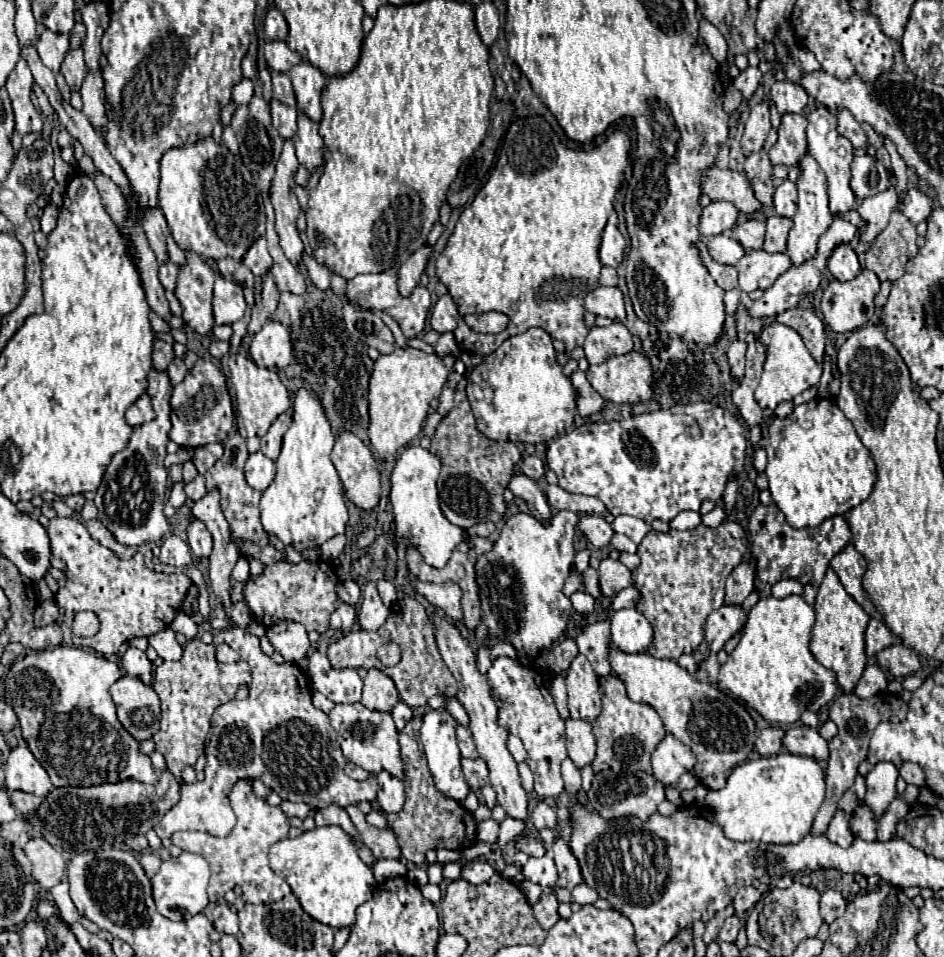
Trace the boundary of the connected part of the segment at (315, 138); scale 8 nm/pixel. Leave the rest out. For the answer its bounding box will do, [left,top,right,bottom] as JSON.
[291,112,323,172]

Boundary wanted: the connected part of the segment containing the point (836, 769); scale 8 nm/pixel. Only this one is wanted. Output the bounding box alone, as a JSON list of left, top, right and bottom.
[811,692,908,836]

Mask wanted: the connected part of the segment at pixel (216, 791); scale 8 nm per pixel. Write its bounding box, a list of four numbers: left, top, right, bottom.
[153,628,377,838]

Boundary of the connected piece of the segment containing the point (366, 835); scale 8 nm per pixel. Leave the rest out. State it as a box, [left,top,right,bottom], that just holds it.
[345,806,401,856]

